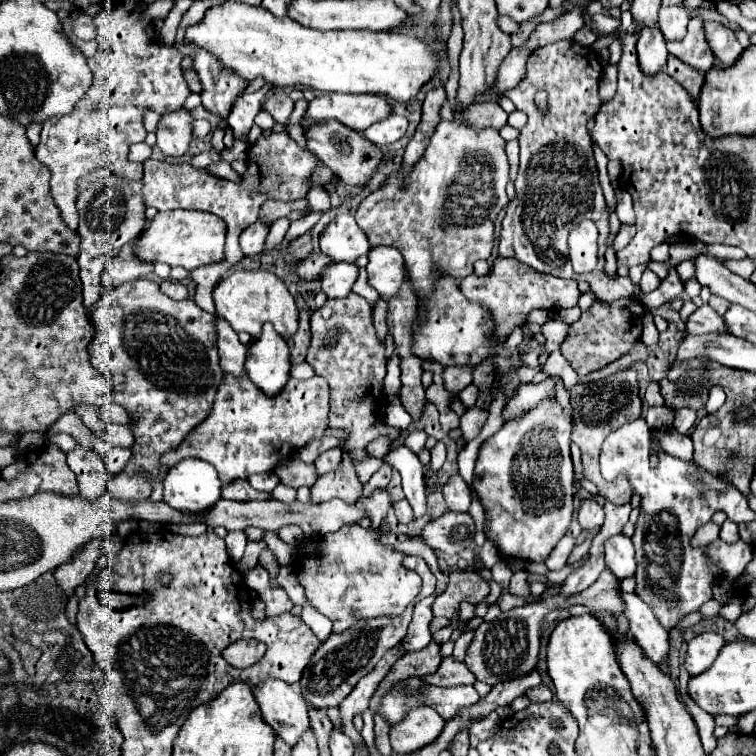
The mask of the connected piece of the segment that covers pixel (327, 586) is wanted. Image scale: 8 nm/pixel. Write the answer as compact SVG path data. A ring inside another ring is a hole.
M345 525L323 537L323 557L299 561L297 577L305 587L307 601L333 621L333 633L341 633L361 619L399 615L421 589L421 577L401 565L403 553L377 543L379 533L359 525Z

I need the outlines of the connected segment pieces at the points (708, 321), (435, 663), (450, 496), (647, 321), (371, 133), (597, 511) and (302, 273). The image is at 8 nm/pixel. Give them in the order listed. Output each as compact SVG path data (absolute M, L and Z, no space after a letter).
M703 303L687 321L689 335L705 335L705 333L729 333L725 319L715 313L713 307Z
M429 643L425 649L415 651L415 653L405 653L389 671L389 675L381 681L381 687L397 685L397 681L405 681L405 677L413 675L425 676L435 673L441 665L441 653L437 643Z
M459 473L451 475L451 479L443 485L443 497L445 497L445 503L451 511L457 511L457 513L465 513L471 505L471 491L469 491L469 485L461 479Z
M645 313L643 317L643 333L641 333L641 341L647 345L647 347L655 347L657 341L659 341L659 331L653 323L653 315L651 313Z
M391 113L391 117L387 117L385 121L373 123L369 129L365 129L363 135L367 141L375 145L389 145L401 139L405 135L405 129L407 129L407 119Z
M585 499L581 501L577 519L585 531L599 531L603 525L603 507L593 499Z
M313 251L313 253L307 253L295 267L297 275L303 279L303 281L315 281L315 279L321 279L321 273L325 267L333 265L335 261L331 257L325 257L325 253L321 251Z

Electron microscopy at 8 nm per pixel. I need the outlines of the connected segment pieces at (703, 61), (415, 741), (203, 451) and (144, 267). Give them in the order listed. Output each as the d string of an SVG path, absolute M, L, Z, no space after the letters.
M693 17L689 21L687 35L681 41L669 41L667 49L669 49L669 53L673 57L685 61L687 65L691 65L691 67L695 67L699 71L707 71L715 63L713 51L709 49L709 43L705 39L703 19L701 17Z
M431 707L409 711L389 733L391 747L397 753L413 753L439 737L445 721Z
M245 373L241 377L225 375L209 417L197 425L177 449L161 457L161 473L183 459L201 459L211 463L223 485L235 479L247 479L251 473L271 473L279 463L289 461L297 449L313 439L321 439L329 427L329 387L319 375L297 381L289 379L277 397L267 397Z
M135 241L121 247L121 253L117 255L117 259L107 263L107 267L103 271L103 281L101 281L101 285L105 289L107 287L117 287L117 285L133 281L133 279L151 277L153 265L151 263L141 263L133 257L133 243Z

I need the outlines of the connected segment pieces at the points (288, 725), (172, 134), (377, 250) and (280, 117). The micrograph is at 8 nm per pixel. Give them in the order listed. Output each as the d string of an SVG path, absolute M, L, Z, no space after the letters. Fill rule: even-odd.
M265 681L253 687L255 701L261 709L263 721L287 743L295 745L309 729L309 707L301 693L285 681Z
M179 109L161 117L157 129L157 147L167 157L181 157L187 153L191 143L191 123L193 117L189 111Z
M373 247L369 251L367 263L367 279L373 289L379 291L381 297L393 297L405 277L405 263L397 249L393 247Z
M273 93L273 95L267 99L265 111L271 113L271 117L273 117L277 123L287 123L289 117L291 117L291 113L293 113L293 101L291 101L289 95L285 95L285 93Z

